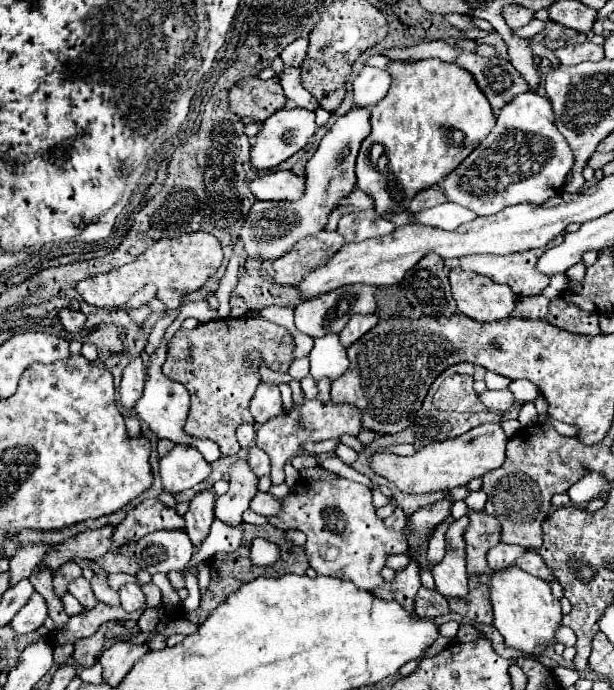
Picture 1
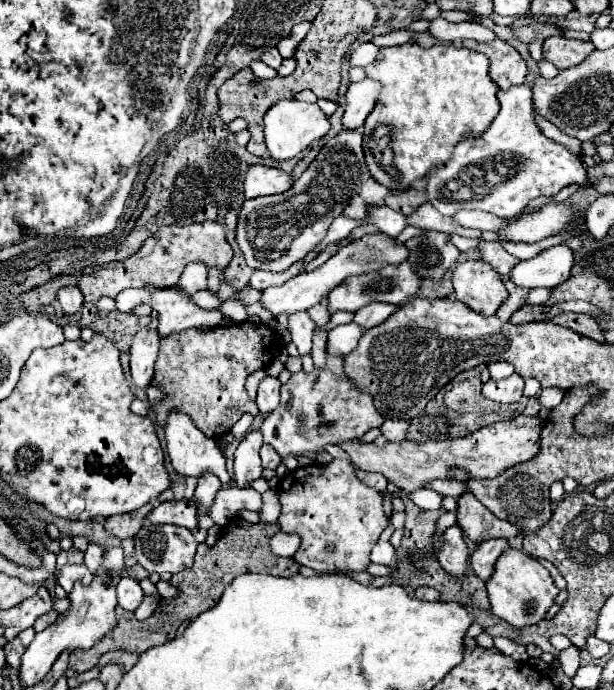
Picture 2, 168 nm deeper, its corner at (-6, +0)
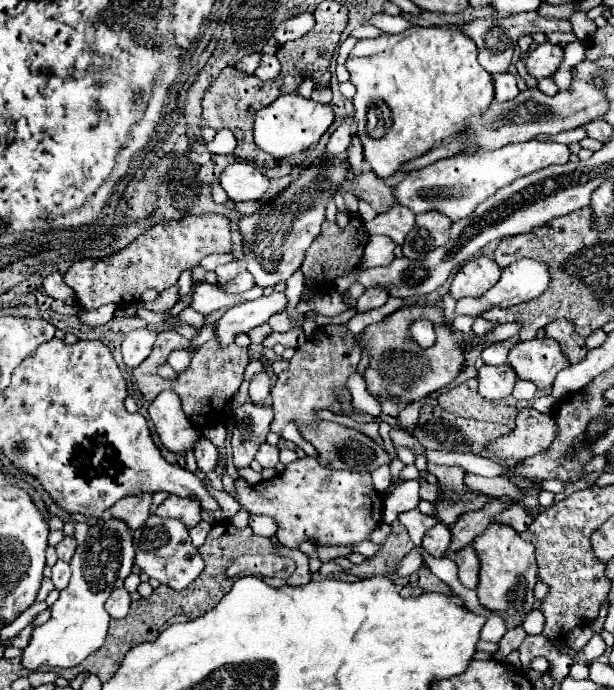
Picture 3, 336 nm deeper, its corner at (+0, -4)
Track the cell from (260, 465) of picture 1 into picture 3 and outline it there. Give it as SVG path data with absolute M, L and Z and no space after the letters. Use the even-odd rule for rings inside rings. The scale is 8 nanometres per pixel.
M262 444L256 452L256 460L262 468L274 468L278 464L278 448L272 448L270 444Z

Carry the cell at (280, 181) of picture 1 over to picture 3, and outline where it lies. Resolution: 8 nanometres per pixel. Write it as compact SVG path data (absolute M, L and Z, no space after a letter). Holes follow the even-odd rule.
M236 162L222 172L220 186L226 190L230 200L252 202L252 200L260 200L268 192L270 178L264 176L250 162Z

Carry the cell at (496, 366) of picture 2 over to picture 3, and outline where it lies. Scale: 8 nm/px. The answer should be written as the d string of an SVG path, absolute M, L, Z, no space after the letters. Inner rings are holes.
M500 342L500 344L490 344L482 350L482 360L488 366L502 366L506 364L506 356L508 356L508 342Z

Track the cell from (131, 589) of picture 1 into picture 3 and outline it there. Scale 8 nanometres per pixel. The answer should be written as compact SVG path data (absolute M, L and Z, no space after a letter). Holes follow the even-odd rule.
M122 586L122 588L116 588L116 590L110 594L110 598L106 600L106 612L108 612L112 618L124 618L124 616L128 614L128 610L130 610L130 604L132 604L130 594L128 594L128 590Z

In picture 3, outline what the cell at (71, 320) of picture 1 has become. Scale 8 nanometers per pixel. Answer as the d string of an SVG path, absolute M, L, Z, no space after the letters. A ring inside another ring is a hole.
M52 272L52 274L44 280L42 290L44 290L50 298L54 298L54 300L58 300L58 302L62 302L62 304L68 304L68 306L76 304L76 300L78 300L76 292L64 282L64 278L62 278L60 272Z

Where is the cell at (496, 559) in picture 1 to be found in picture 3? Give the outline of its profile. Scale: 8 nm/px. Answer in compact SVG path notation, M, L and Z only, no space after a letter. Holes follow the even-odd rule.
M466 546L456 554L456 564L458 564L458 578L462 586L466 588L476 588L478 584L478 572L480 572L480 560L478 552L474 546Z

